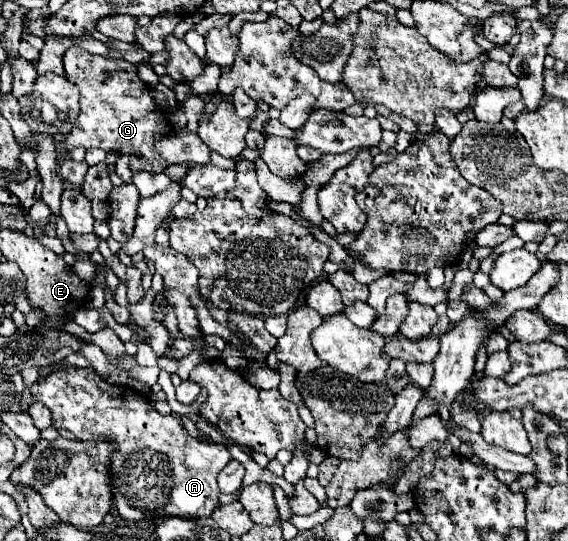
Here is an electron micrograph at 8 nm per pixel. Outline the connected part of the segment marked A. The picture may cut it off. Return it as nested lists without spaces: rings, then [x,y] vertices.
[[[66,365],[60,371],[40,377],[32,385],[32,395],[36,401],[42,401],[52,411],[52,425],[56,429],[68,429],[80,441],[90,439],[110,439],[116,443],[116,451],[110,461],[110,485],[114,495],[114,509],[126,521],[154,521],[156,525],[168,517],[198,519],[210,517],[218,507],[218,473],[230,461],[230,453],[218,443],[202,443],[194,439],[176,415],[160,415],[152,401],[126,385],[116,385],[100,377],[92,367],[72,367]]]

